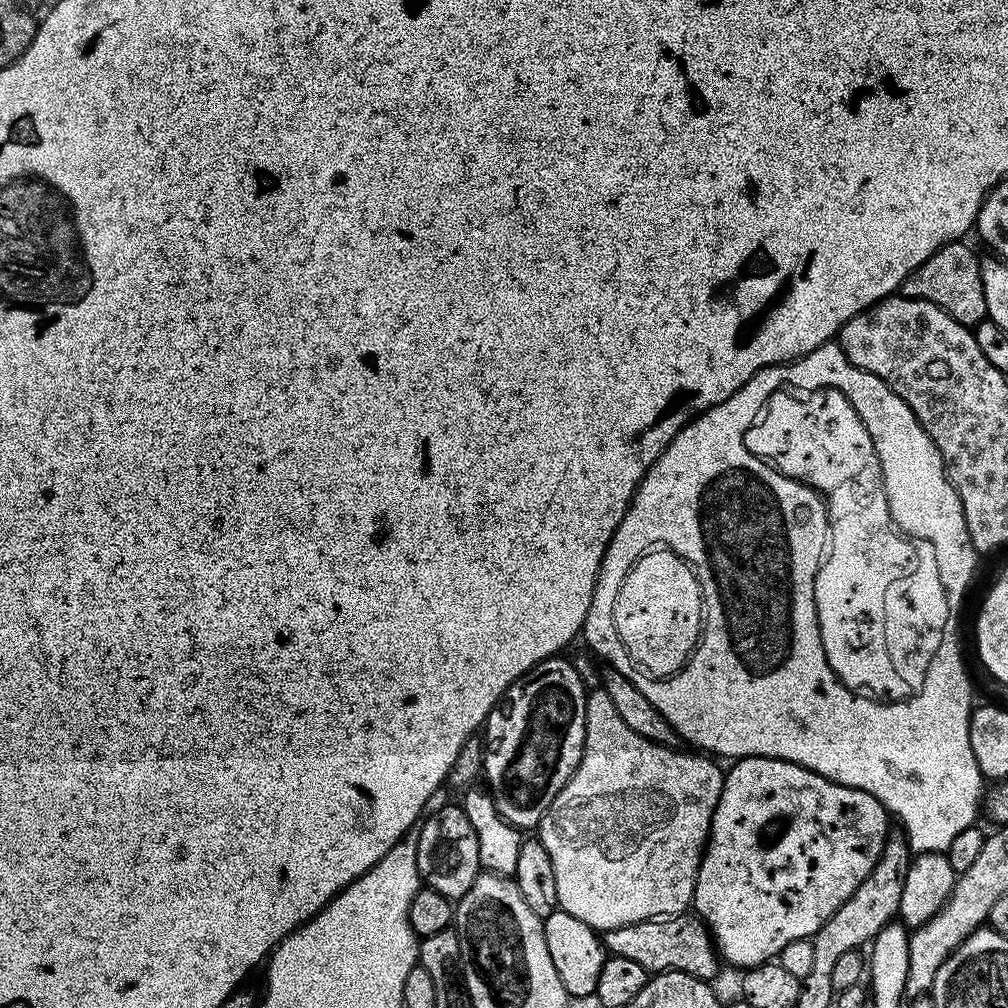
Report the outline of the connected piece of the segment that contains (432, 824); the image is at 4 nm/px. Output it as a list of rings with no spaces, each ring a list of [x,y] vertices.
[[[459,803],[448,804],[437,812],[431,812],[423,817],[419,825],[416,861],[420,878],[427,887],[438,890],[438,894],[455,902],[464,897],[482,871],[478,858],[478,834],[474,834],[474,826],[470,826],[470,818],[466,818]]]

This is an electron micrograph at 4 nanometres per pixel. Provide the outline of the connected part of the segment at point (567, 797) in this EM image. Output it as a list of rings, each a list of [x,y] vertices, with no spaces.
[[[603,690],[588,692],[586,702],[586,738],[584,753],[574,770],[574,774],[562,786],[562,790],[550,802],[546,814],[538,825],[538,839],[546,846],[546,854],[550,854],[550,862],[554,862],[554,878],[558,881],[559,911],[570,914],[597,930],[621,928],[627,924],[637,924],[643,920],[654,920],[665,916],[678,916],[692,908],[692,895],[696,889],[696,875],[700,869],[702,849],[707,845],[708,832],[712,828],[712,815],[718,806],[718,798],[722,794],[724,772],[715,759],[692,750],[680,752],[676,748],[665,748],[663,744],[655,744],[642,734],[634,734],[618,714],[610,694]]]

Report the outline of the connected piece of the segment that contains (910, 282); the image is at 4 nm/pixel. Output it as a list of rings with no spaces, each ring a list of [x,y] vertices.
[[[953,242],[942,246],[922,266],[918,266],[904,279],[902,285],[903,295],[915,300],[934,302],[950,318],[957,320],[970,329],[975,329],[987,317],[986,290],[982,290],[982,274],[980,273],[981,257],[976,257],[976,252],[968,242]]]

